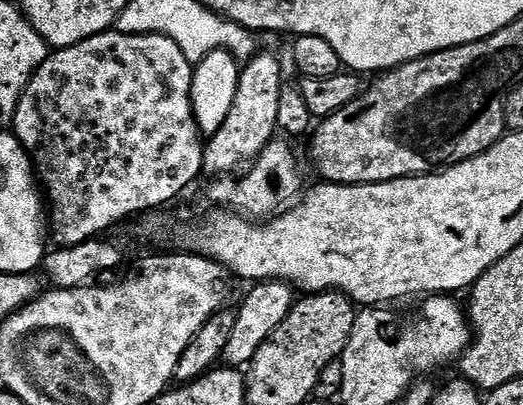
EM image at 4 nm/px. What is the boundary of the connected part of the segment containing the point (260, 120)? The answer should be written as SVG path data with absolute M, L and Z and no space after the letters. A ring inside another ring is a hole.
M260 50L242 64L237 81L237 94L233 97L233 109L221 124L221 129L206 140L203 149L203 175L223 177L234 167L242 168L254 161L276 138L277 109L281 105L281 93L285 86L283 67L271 51ZM243 163L243 164L242 164Z

